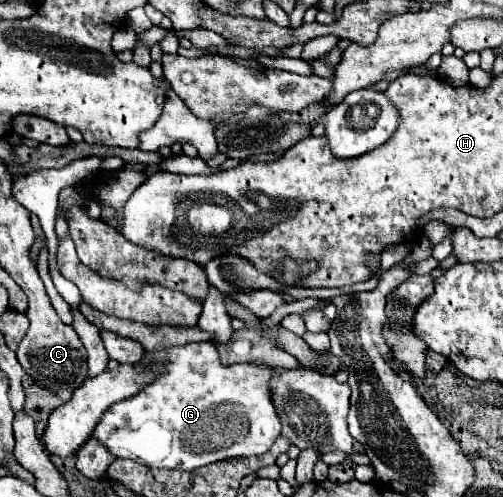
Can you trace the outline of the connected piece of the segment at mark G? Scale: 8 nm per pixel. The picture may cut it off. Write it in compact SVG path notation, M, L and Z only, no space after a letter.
M195 342L157 350L155 360L167 362L165 370L137 396L113 404L93 430L93 438L105 444L117 458L129 458L149 468L195 470L217 460L263 454L281 434L281 422L269 398L269 366L231 364L223 366L213 342Z

